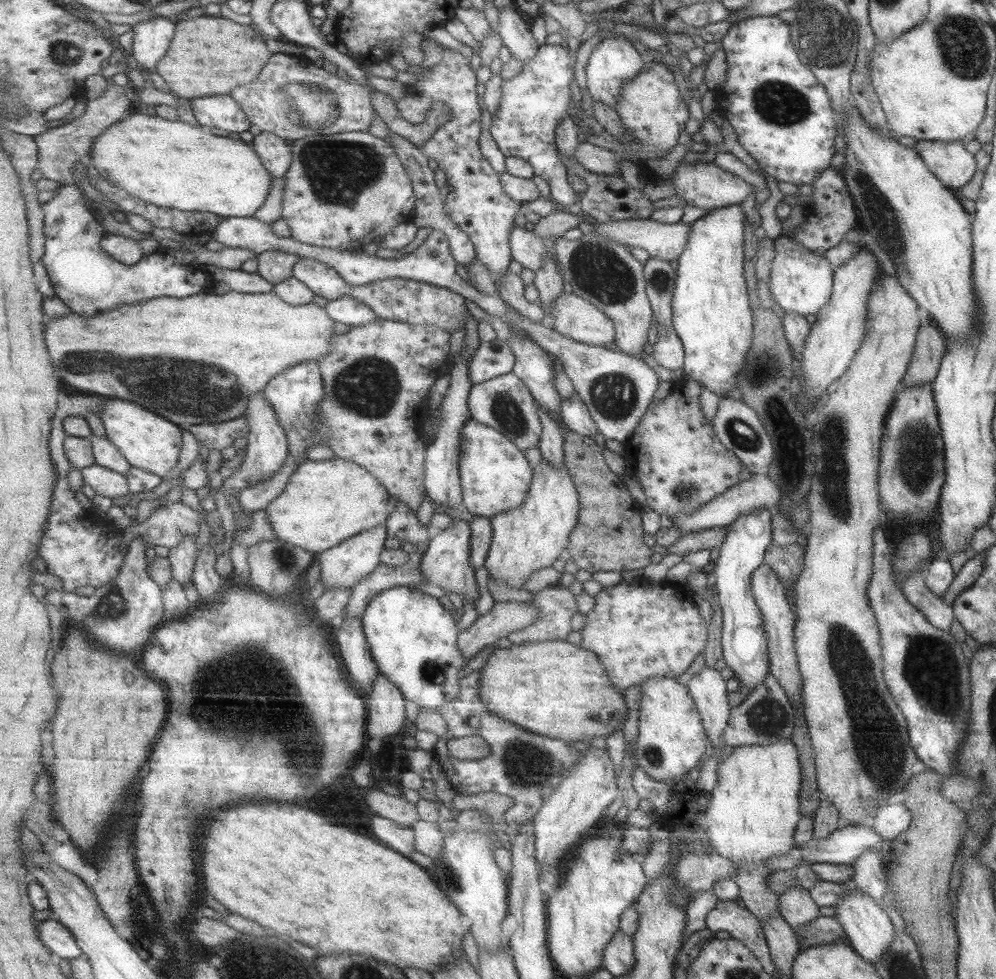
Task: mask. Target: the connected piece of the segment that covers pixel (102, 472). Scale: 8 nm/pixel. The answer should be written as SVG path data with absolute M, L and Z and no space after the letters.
M98 463L82 470L85 482L92 486L97 494L112 500L131 493L129 478L126 474L106 468Z

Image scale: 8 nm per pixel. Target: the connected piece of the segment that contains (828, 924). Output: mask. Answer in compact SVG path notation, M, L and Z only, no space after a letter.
M820 915L794 932L797 942L802 946L826 944L847 938L844 927L835 916Z

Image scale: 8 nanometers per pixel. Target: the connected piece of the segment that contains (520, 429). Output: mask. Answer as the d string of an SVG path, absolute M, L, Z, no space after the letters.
M515 370L510 374L474 385L470 406L476 420L501 430L510 440L517 442L522 450L541 446L545 422L537 398L530 385Z

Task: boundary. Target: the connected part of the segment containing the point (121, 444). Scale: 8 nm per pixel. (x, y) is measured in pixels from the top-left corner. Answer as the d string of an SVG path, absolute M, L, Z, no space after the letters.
M110 398L104 405L103 419L107 436L138 468L166 478L181 464L182 449L185 448L183 425L154 412L130 399Z

